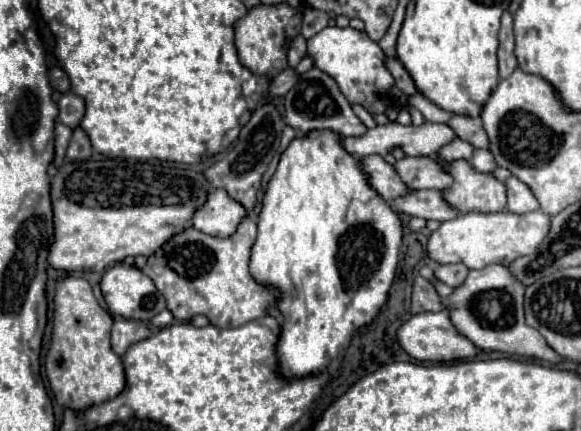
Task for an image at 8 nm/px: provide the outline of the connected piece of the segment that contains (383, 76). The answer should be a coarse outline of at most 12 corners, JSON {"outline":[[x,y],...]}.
{"outline":[[328,26],[308,40],[314,66],[350,104],[386,112],[394,76],[366,32]]}

